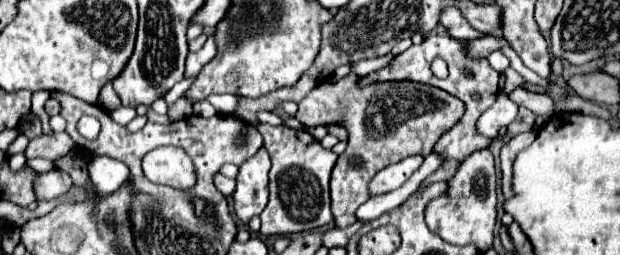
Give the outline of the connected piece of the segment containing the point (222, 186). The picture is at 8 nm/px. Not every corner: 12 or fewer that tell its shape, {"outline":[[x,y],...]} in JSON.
{"outline":[[225,175],[213,177],[215,187],[223,195],[231,195],[235,189],[235,179]]}

